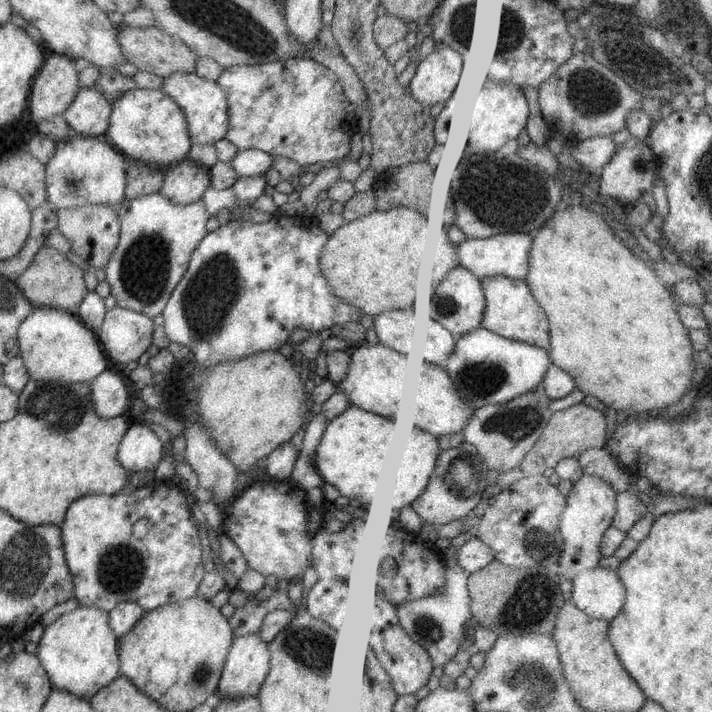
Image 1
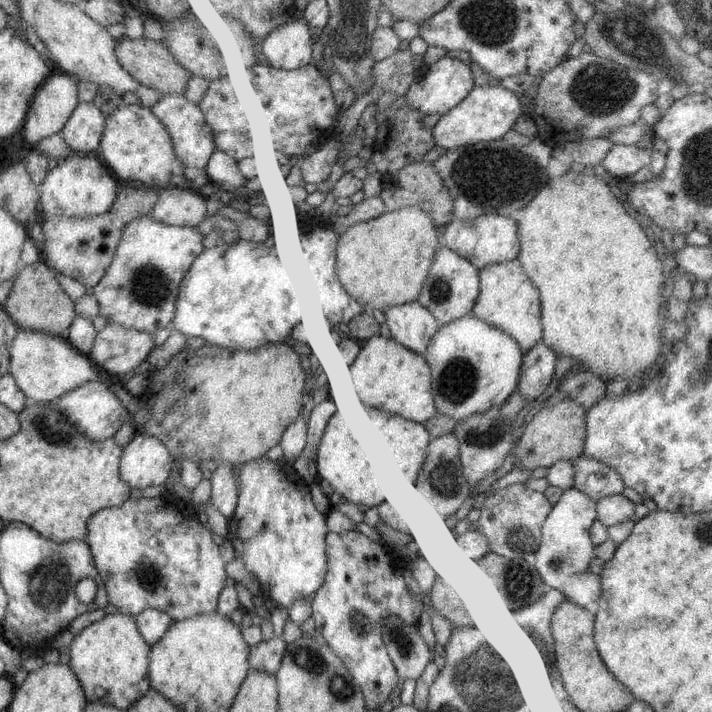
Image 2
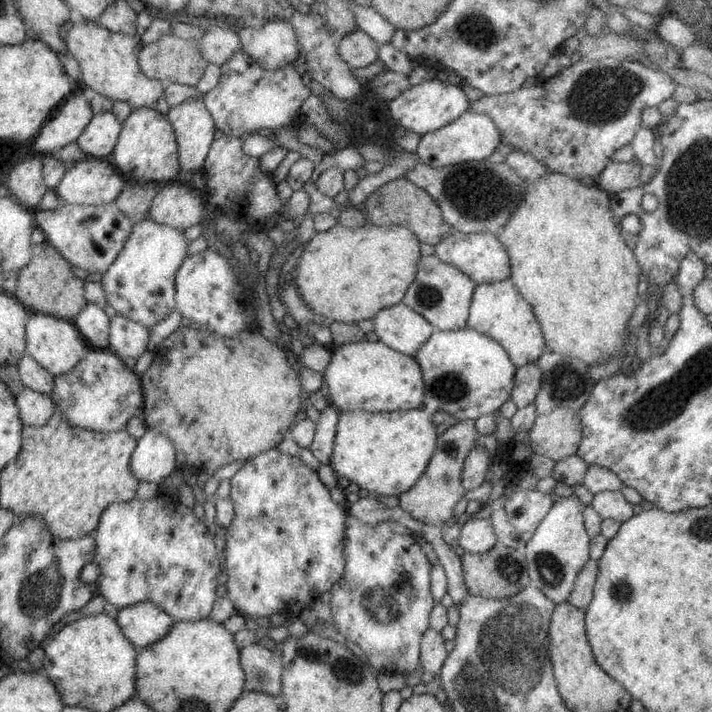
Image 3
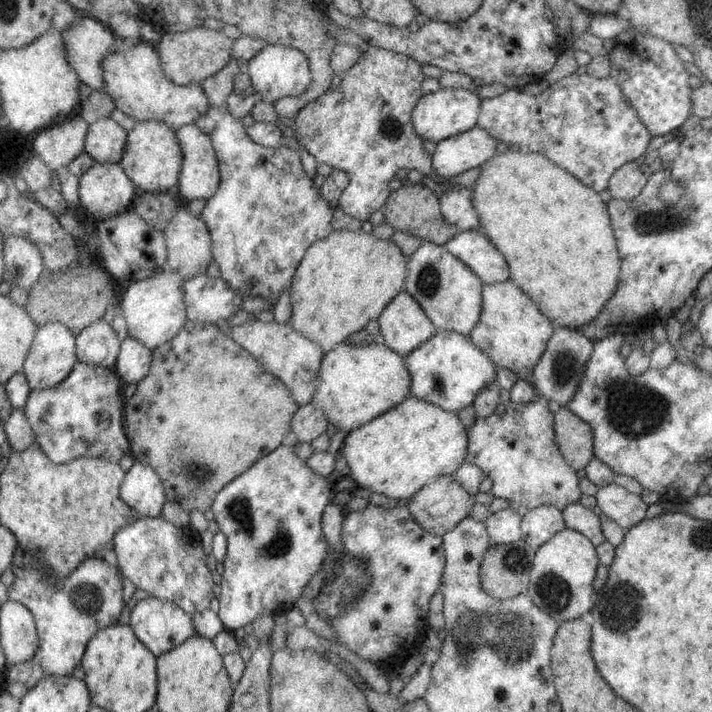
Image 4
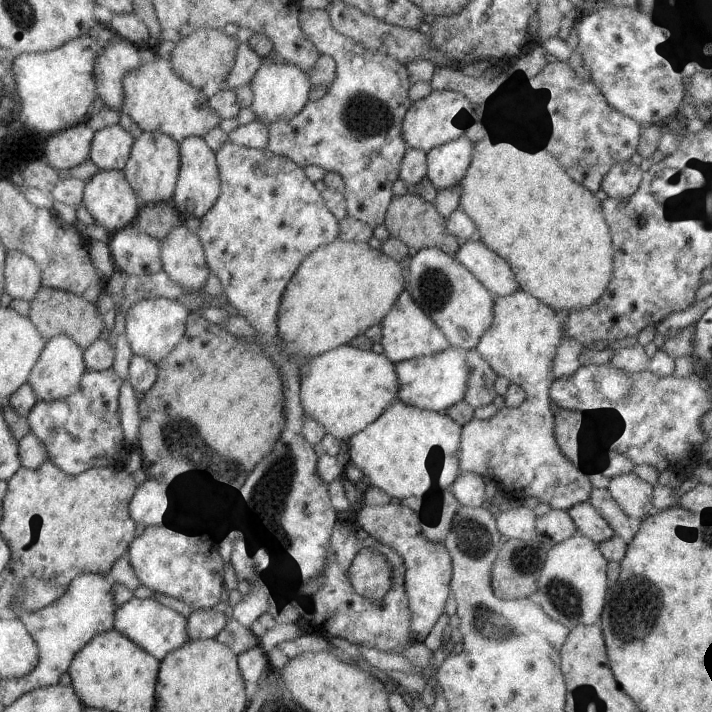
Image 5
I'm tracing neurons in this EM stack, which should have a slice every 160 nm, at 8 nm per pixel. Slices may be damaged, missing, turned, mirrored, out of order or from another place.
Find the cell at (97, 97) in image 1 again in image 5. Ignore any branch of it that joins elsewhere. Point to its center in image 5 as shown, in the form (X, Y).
(109, 149)

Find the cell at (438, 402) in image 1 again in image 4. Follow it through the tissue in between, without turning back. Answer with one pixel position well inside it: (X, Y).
(359, 384)

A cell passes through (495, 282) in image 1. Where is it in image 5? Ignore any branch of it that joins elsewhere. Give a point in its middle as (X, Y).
(517, 448)

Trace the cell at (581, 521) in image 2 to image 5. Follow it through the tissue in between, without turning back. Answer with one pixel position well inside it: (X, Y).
(573, 588)

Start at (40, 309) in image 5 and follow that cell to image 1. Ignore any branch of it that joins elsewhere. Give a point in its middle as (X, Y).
(50, 282)

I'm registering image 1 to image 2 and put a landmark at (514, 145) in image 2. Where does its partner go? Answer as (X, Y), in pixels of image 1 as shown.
(514, 160)

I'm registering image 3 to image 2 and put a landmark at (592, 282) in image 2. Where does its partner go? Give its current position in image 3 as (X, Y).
(585, 303)

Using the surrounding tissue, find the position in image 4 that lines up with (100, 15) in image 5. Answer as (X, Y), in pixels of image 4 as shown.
(93, 15)

